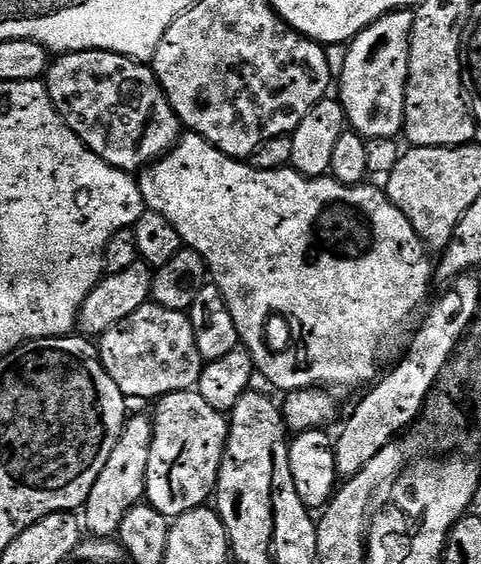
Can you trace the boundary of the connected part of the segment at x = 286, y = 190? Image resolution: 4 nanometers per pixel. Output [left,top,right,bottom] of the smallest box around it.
[137,133,436,393]

